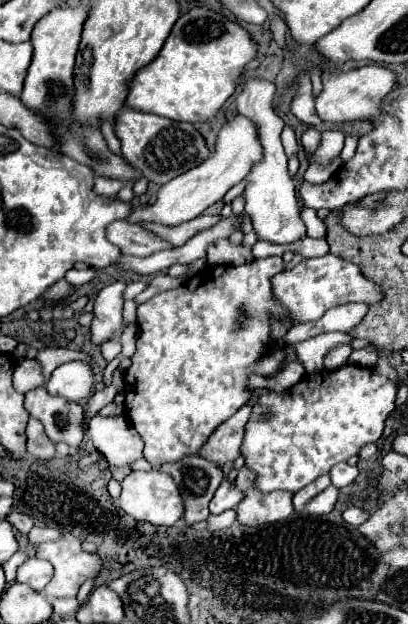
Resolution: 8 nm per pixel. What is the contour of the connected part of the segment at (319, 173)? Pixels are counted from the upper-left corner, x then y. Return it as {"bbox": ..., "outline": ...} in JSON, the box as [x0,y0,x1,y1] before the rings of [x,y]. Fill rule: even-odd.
{"bbox":[303,158,343,184],"outline":[[[335,158],[333,164],[327,166],[327,168],[317,168],[317,164],[315,164],[315,166],[309,166],[309,170],[303,174],[303,178],[305,178],[307,182],[311,182],[311,184],[321,184],[321,182],[329,180],[341,166],[343,166],[341,158]]]}

